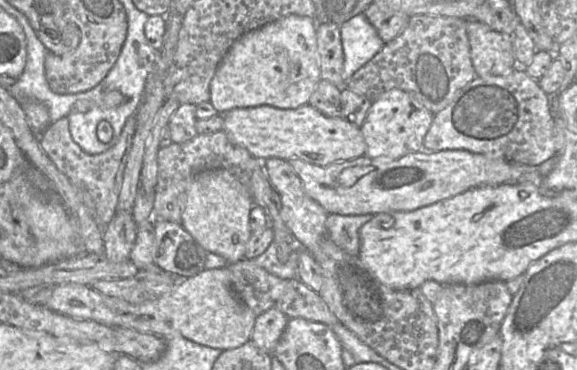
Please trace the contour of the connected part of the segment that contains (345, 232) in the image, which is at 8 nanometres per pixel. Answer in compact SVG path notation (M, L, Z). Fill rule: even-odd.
M330 214L326 220L326 229L330 239L342 251L358 255L360 249L360 229L375 215L338 215Z

